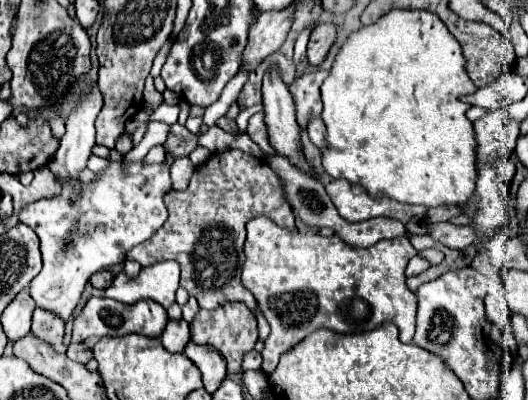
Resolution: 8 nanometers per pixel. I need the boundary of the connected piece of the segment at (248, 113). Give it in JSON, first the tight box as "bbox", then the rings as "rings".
{"bbox":[235,102,263,133],"rings":[[[260,102],[257,105],[245,108],[239,113],[238,117],[235,119],[238,125],[238,133],[242,133],[246,130],[249,118],[255,113],[262,111],[263,107],[263,103]]]}

